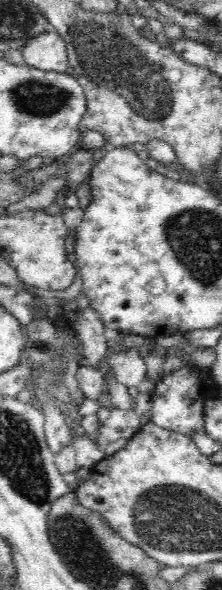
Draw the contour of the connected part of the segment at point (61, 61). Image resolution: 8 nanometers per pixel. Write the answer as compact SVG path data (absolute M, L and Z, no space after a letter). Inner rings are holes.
M45 30L37 36L31 36L23 44L21 53L24 62L33 68L62 73L70 71L66 42L56 30Z

